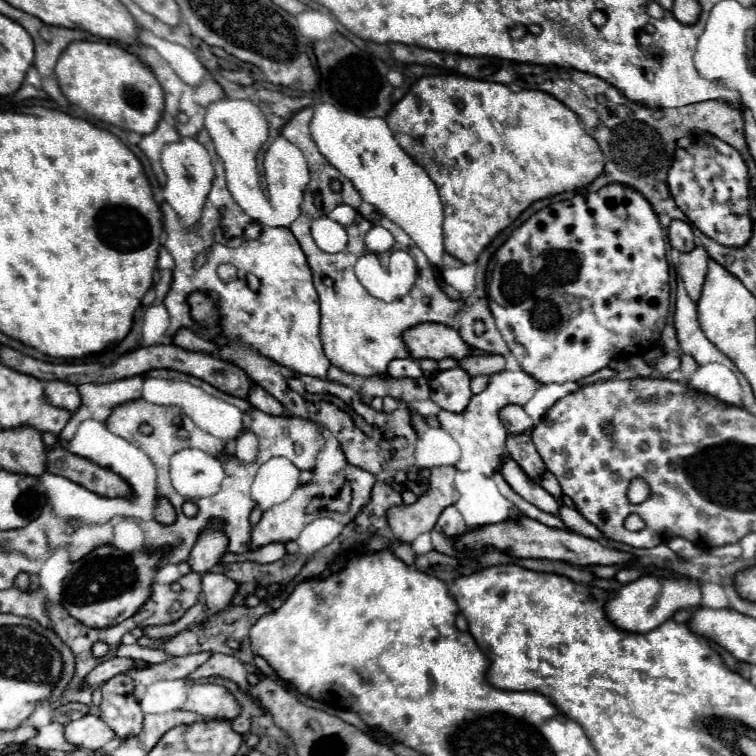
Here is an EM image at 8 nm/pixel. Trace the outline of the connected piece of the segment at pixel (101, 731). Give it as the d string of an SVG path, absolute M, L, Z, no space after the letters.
M84 715L78 721L70 721L64 729L64 737L68 739L68 743L84 747L88 751L98 751L108 741L116 739L114 731L108 729L106 723L94 715Z

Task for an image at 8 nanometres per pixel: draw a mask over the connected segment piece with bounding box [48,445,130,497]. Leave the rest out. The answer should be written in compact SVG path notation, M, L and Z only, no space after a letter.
M56 445L54 449L48 449L48 471L54 475L62 475L102 497L130 495L130 487L128 483L124 483L124 479L120 479L120 475L84 457L72 455L60 445Z

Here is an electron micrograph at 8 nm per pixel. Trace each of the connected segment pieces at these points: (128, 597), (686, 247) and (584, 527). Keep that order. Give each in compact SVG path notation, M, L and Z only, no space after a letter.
M104 545L84 559L94 559L94 567L92 561L76 561L72 565L72 571L68 573L70 577L66 577L64 583L64 591L68 593L62 593L62 605L86 627L114 627L132 617L150 597L150 579L158 567L158 553L122 553L120 549Z
M672 221L672 225L668 227L668 239L670 239L670 245L680 253L688 253L696 247L692 227L684 221Z
M562 505L560 507L560 519L564 521L564 525L570 531L576 531L576 533L580 533L584 537L590 537L590 539L596 539L596 541L602 541L604 539L602 531L596 525L592 525L588 519L584 519L576 509L570 509L570 507Z

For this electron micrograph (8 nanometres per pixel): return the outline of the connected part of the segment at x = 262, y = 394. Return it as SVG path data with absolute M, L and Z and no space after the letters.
M258 385L252 387L248 401L250 401L256 409L260 409L260 411L264 411L264 413L268 413L268 415L276 415L276 417L288 415L286 409L284 409L284 405L282 405L276 397L272 397L268 391L264 391L262 387L258 387Z

